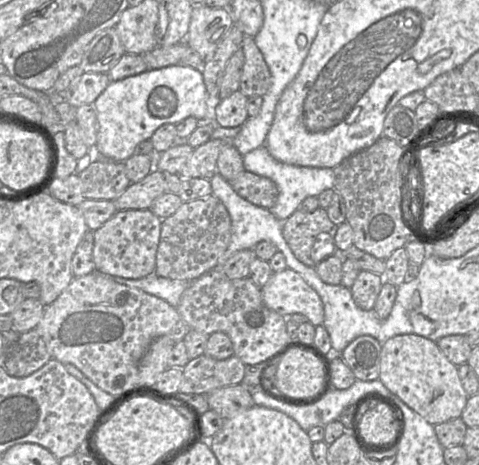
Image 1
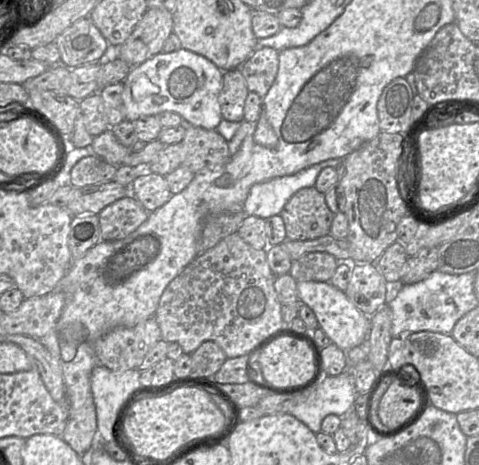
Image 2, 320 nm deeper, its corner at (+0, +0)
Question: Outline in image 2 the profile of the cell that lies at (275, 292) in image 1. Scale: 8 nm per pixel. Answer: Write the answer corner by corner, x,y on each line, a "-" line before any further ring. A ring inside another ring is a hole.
297,281
299,302
314,312
318,327
324,331
331,343
347,352
364,344
370,330
370,317
362,313
342,291
330,282

